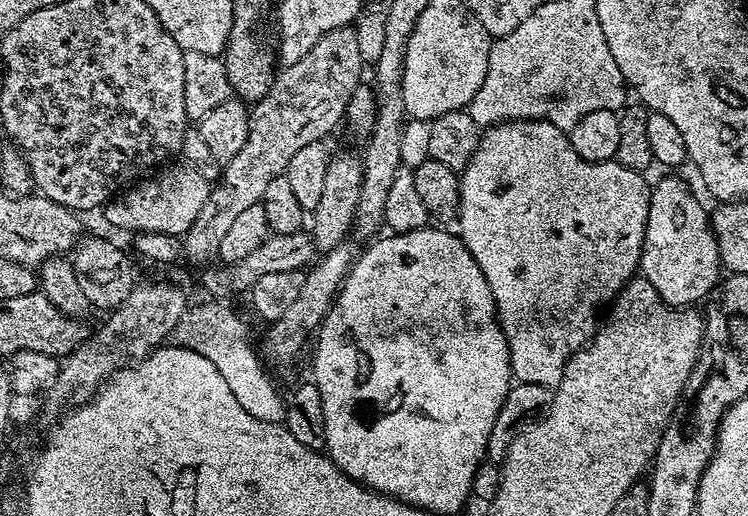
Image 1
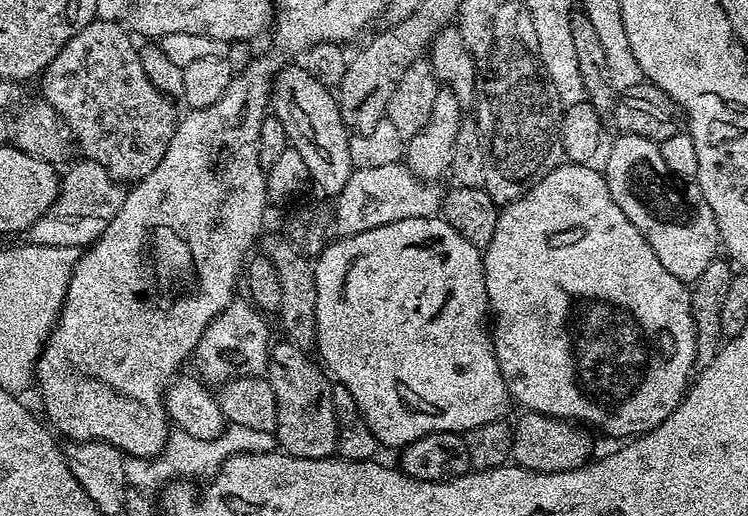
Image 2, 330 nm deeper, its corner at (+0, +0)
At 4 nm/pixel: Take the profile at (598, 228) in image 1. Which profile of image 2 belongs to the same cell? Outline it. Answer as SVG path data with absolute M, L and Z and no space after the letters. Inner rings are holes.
M561 162L522 198L499 209L500 217L494 230L494 238L482 252L490 309L490 335L494 354L498 358L498 370L506 382L509 397L515 403L517 400L522 406L521 409L541 412L544 416L555 416L569 422L579 422L584 426L593 424L608 436L635 438L645 432L652 432L666 418L670 418L693 379L696 335L694 320L690 314L692 293L685 281L674 278L674 274L670 274L670 270L666 270L666 266L658 262L658 254L654 254L650 242L646 242L638 226L634 226L634 222L630 222L630 218L622 214L618 202L614 202L603 171L599 167L592 167L596 166Z

